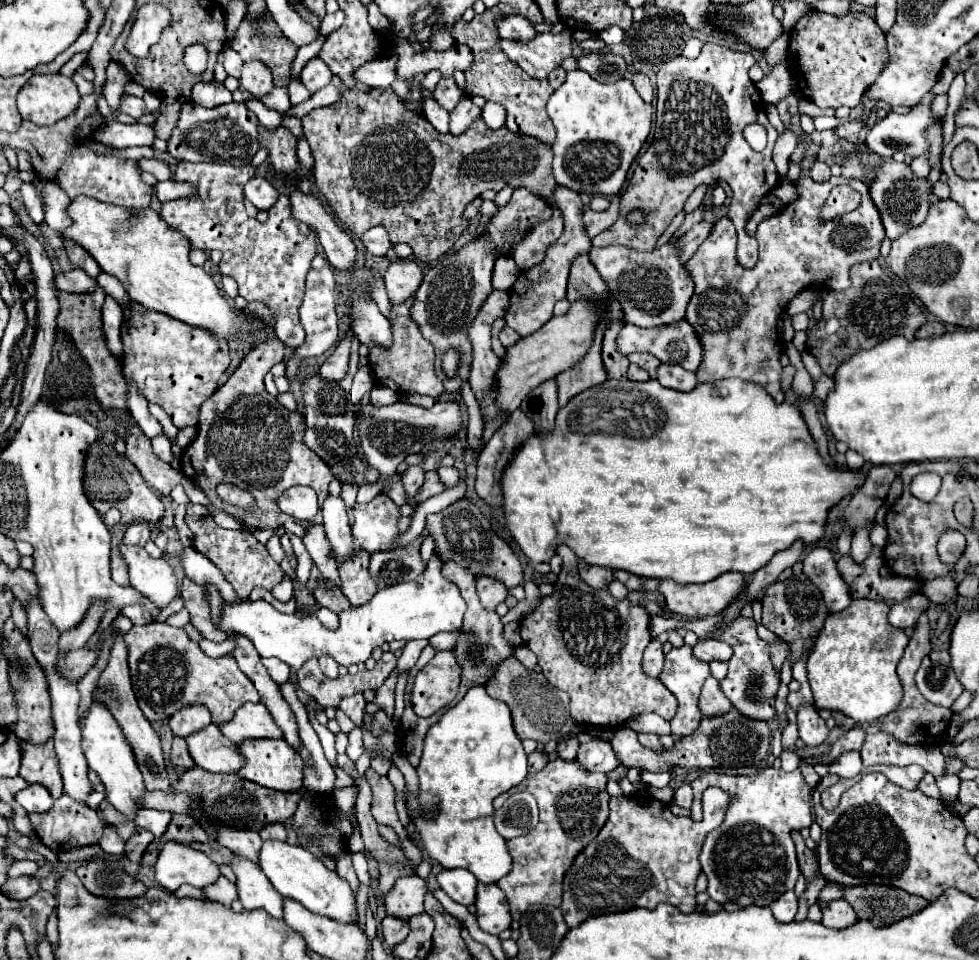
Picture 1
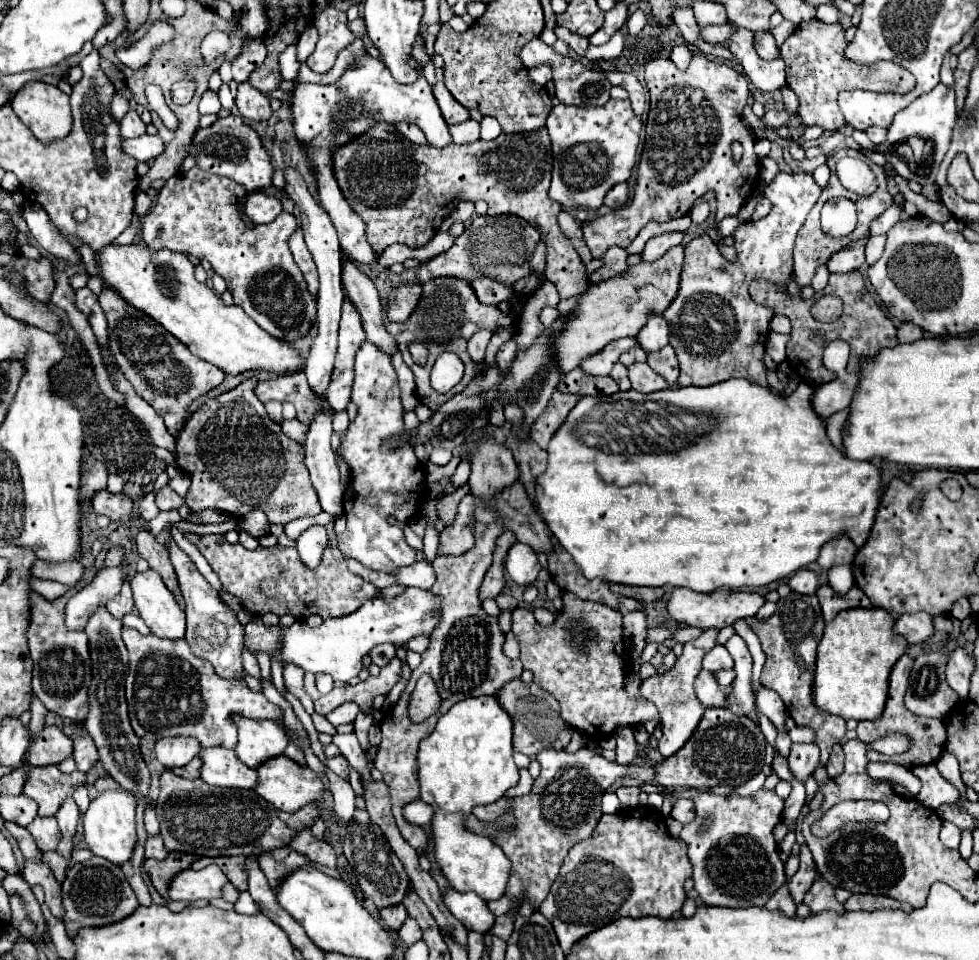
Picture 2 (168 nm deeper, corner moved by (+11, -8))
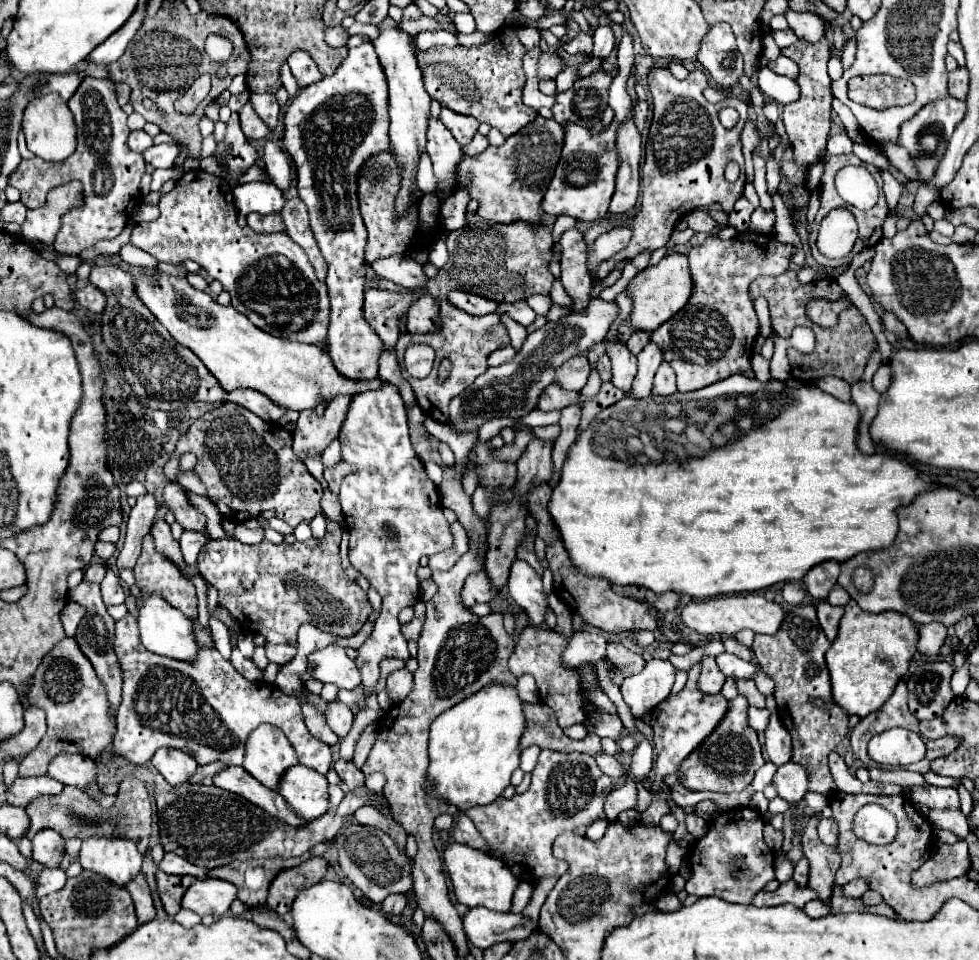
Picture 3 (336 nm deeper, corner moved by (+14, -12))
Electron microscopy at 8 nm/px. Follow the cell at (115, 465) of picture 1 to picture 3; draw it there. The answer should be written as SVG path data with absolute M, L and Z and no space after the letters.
M146 536L142 542L142 554L134 566L134 576L142 592L160 594L188 618L198 616L194 584L188 578L182 578L168 558L156 552L152 536Z

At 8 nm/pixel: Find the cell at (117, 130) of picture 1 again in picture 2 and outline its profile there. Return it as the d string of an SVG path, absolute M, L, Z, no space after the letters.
M145 134L133 140L123 140L123 150L127 154L133 154L133 158L137 158L139 162L149 162L165 152L165 142L161 142L159 136Z

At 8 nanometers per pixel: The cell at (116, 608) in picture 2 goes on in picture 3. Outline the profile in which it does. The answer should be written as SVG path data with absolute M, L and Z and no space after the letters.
M108 568L108 572L106 572L106 578L102 580L100 588L102 588L102 600L104 600L104 604L106 604L106 606L122 604L122 602L124 602L124 598L126 598L126 594L124 594L124 588L122 588L122 584L120 584L118 574L116 574L114 570L110 570L110 568Z

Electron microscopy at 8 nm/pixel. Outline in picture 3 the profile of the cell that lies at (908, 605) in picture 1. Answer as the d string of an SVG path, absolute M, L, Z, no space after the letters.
M940 622L918 626L918 652L928 656L938 654L940 646L944 644L944 638L946 638L946 626L942 626Z

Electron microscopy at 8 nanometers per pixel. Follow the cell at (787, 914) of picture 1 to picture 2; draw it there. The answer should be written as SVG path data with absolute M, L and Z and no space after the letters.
M783 886L781 890L777 890L777 892L773 894L773 898L771 898L765 906L767 906L769 910L779 908L779 910L783 910L787 916L795 916L795 908L797 908L797 904L793 902L793 898L791 898L787 886Z

